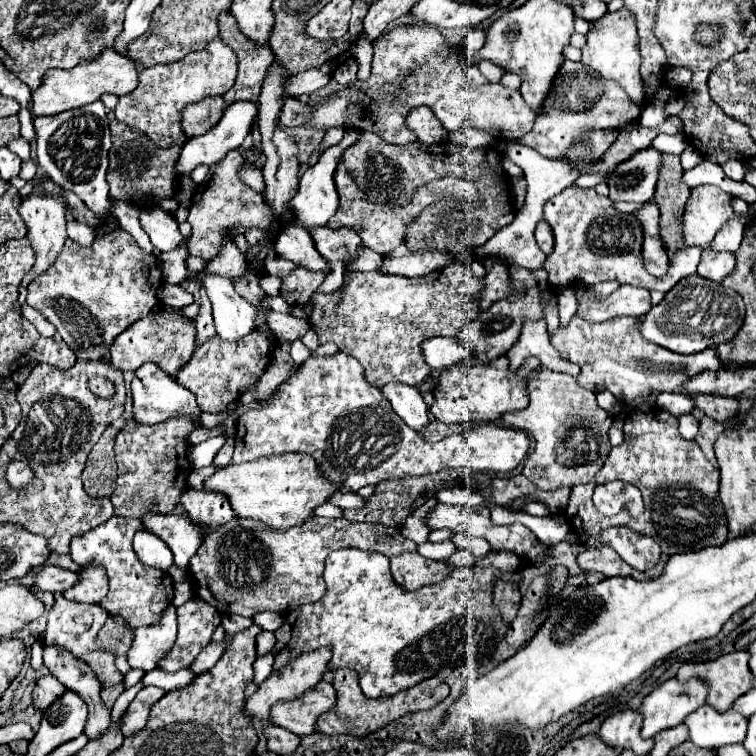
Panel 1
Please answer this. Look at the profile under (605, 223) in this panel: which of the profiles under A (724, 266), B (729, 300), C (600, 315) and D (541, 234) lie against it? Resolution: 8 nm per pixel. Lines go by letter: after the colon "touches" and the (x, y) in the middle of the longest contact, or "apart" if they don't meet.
A: touches (699, 261)
B: touches (679, 281)
C: touches (636, 286)
D: touches (552, 234)

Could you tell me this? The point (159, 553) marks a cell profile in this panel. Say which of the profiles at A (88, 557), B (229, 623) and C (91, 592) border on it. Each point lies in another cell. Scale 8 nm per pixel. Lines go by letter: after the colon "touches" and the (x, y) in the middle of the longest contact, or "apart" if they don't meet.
A: touches (140, 559)
B: apart
C: apart

